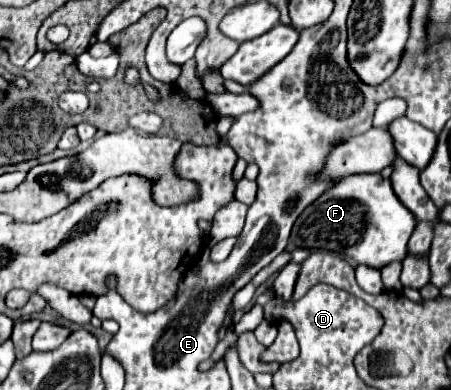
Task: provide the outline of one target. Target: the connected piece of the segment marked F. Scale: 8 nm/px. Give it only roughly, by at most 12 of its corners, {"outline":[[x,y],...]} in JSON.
{"outline":[[381,174],[343,178],[305,208],[297,248],[381,270],[417,218]]}

